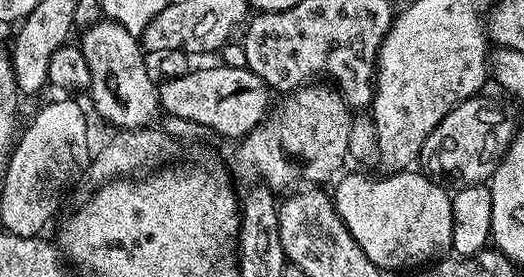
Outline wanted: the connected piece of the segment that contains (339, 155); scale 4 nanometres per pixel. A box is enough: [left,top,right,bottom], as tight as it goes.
[234,84,353,192]

